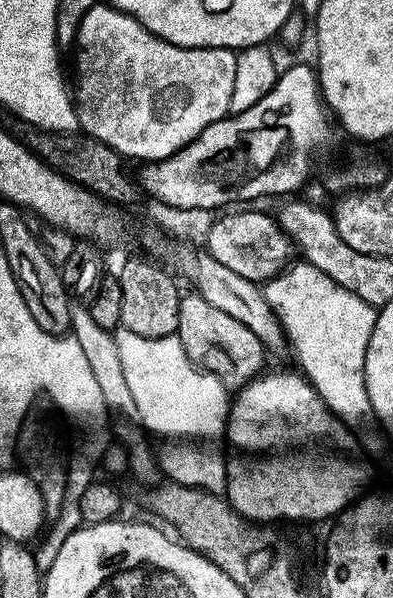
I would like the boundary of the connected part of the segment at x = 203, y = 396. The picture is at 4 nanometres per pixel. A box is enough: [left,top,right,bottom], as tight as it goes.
[115,327,230,494]

